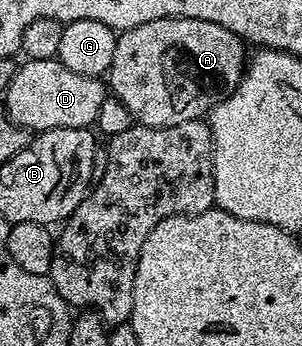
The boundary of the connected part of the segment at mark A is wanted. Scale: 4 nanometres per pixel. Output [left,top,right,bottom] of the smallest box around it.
[109,16,249,128]

